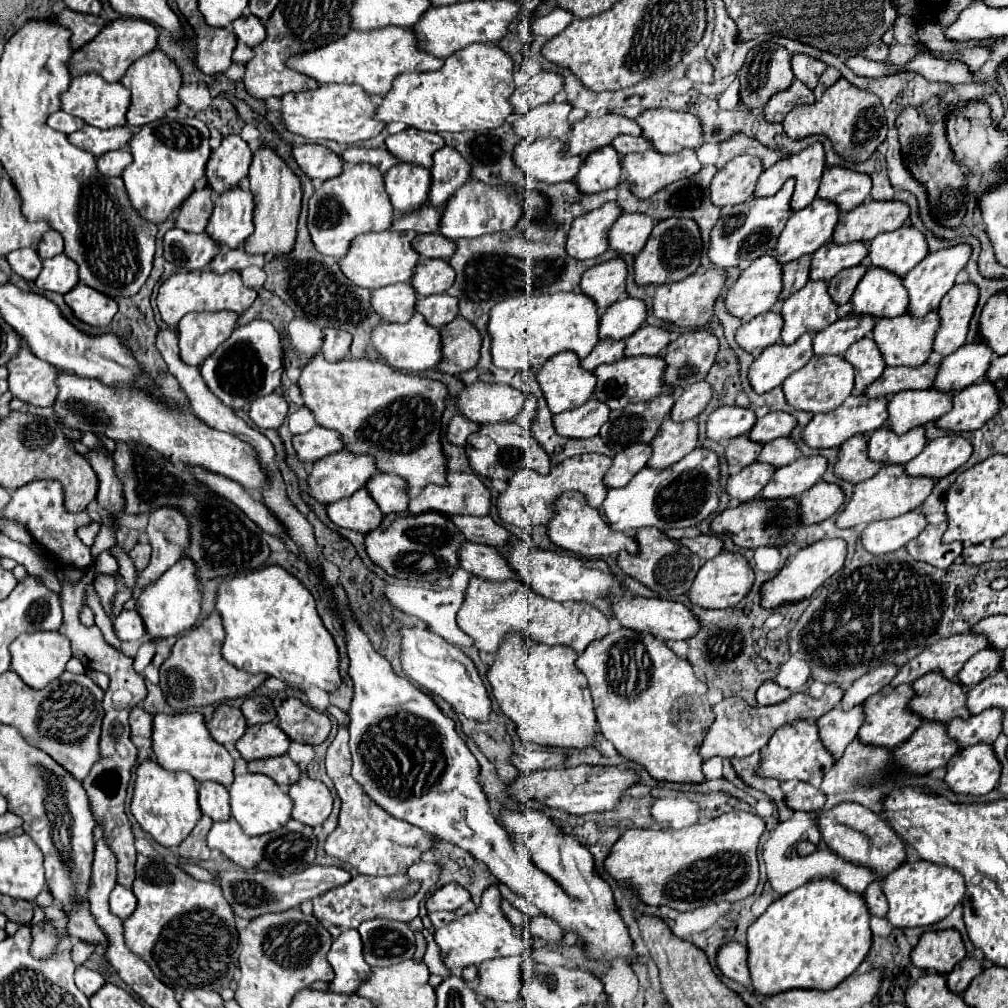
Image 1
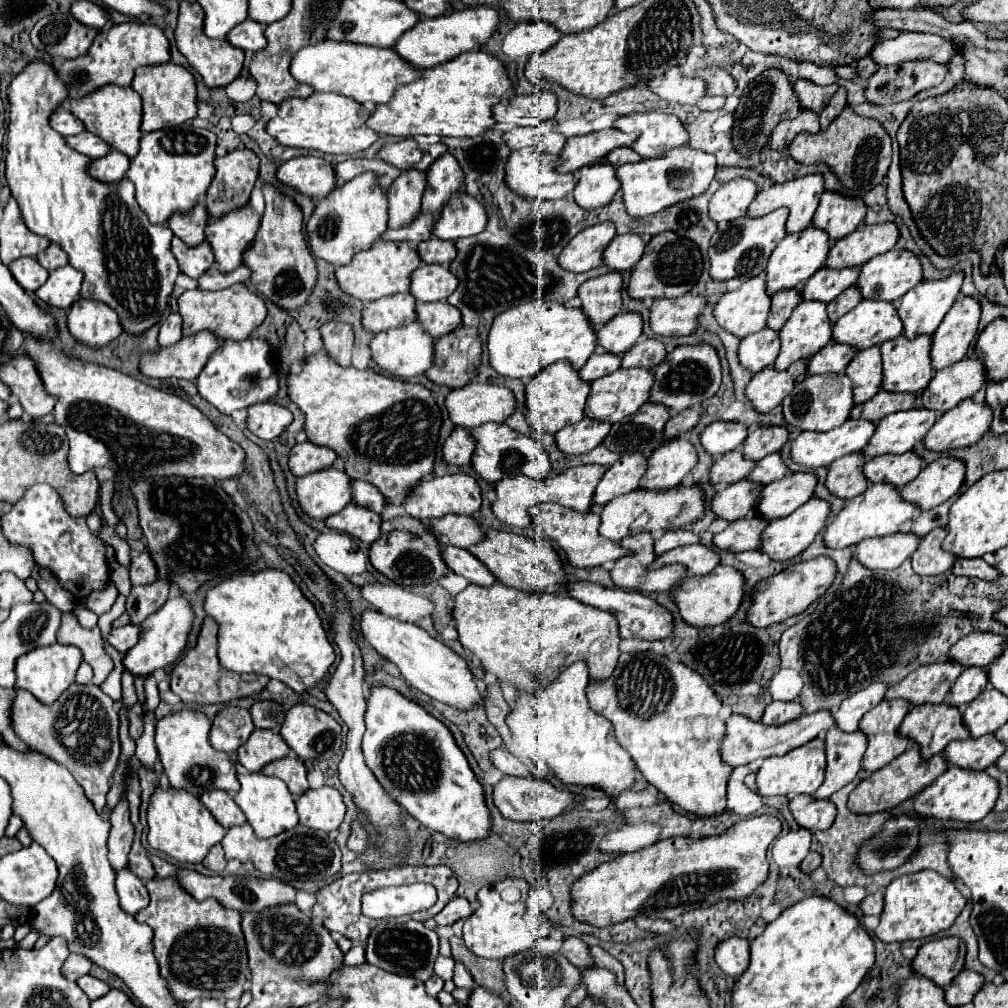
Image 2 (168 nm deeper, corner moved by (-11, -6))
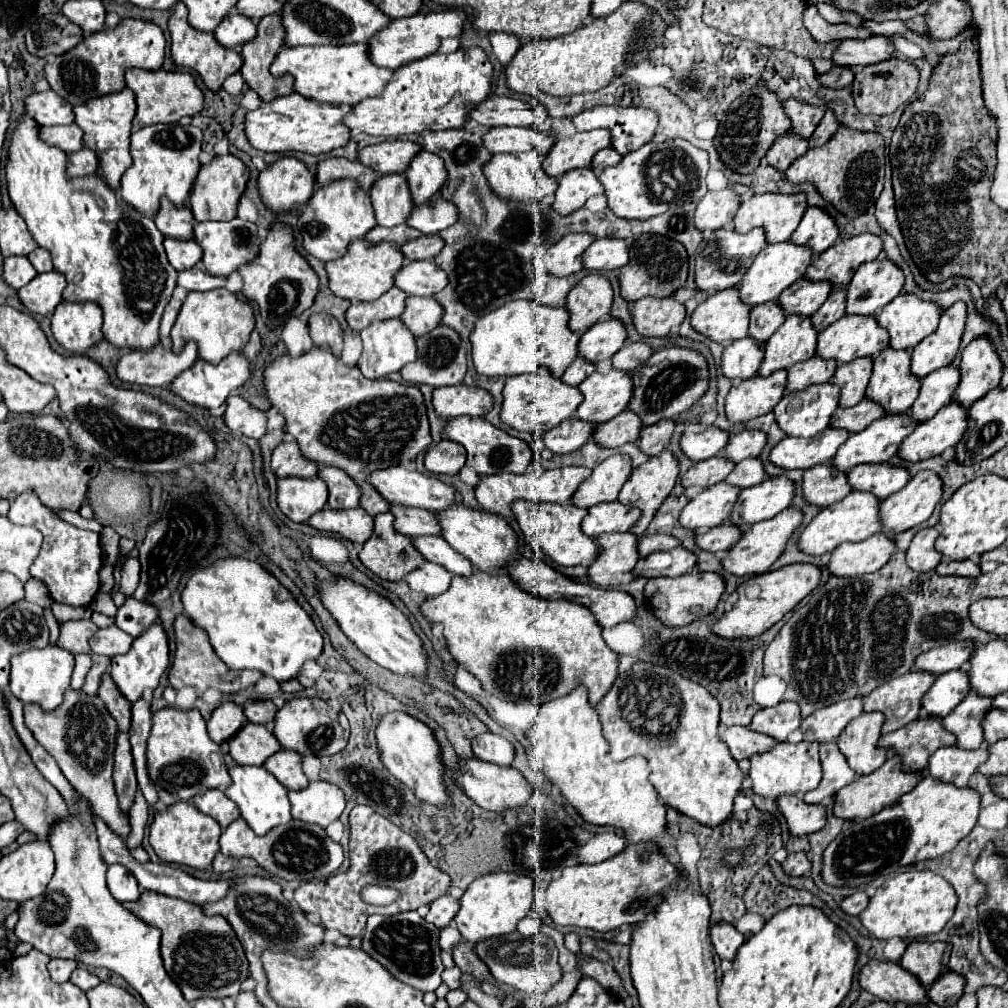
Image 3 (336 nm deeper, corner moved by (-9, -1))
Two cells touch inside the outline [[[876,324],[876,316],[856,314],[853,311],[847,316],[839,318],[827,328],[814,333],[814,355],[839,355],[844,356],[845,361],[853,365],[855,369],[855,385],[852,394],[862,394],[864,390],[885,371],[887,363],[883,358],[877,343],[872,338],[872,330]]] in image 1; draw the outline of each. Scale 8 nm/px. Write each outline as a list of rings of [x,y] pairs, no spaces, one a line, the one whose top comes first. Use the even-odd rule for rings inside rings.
[[[853,311],[839,318],[827,328],[814,333],[814,355],[844,356],[846,350],[857,340],[872,335],[876,316],[856,314]]]
[[[872,335],[851,344],[844,358],[855,369],[855,385],[852,394],[864,393],[864,390],[881,376],[885,368],[888,368]]]

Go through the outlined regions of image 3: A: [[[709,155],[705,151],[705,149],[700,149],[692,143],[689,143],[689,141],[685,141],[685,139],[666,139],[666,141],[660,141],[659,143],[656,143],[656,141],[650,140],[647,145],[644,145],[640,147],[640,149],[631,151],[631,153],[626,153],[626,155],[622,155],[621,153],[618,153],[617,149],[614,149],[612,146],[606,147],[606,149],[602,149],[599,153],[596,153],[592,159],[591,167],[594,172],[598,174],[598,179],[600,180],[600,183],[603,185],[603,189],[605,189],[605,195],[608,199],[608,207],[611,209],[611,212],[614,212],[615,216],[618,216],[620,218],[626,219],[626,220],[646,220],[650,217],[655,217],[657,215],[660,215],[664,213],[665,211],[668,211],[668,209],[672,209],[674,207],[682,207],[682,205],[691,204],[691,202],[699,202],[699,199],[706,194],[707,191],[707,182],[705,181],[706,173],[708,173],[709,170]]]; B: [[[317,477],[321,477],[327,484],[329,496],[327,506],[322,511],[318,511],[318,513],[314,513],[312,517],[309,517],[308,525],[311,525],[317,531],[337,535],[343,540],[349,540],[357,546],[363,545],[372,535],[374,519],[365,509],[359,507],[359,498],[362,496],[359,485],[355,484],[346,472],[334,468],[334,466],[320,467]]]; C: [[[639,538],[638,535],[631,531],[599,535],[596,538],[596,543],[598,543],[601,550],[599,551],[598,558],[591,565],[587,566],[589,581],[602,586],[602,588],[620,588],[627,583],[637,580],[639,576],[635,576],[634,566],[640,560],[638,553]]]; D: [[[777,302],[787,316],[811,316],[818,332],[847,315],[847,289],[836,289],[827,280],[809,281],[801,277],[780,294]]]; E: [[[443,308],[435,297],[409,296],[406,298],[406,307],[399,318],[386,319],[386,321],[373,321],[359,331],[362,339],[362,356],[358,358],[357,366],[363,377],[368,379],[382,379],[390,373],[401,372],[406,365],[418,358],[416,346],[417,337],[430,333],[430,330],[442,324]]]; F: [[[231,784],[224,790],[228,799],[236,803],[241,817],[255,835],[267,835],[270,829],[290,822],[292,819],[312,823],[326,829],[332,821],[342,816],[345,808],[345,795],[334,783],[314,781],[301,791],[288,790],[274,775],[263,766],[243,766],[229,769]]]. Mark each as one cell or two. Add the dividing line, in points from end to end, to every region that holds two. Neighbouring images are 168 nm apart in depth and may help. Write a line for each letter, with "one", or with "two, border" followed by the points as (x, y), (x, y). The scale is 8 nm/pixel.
A: two, border (623, 156), (616, 164), (606, 166), (598, 175)
B: two, border (327, 506), (331, 508), (358, 507)
C: one
D: two, border (834, 287), (827, 299), (812, 316)
E: two, border (399, 318), (407, 328), (416, 338)
F: two, border (289, 790), (287, 795), (290, 804), (290, 814), (293, 818)

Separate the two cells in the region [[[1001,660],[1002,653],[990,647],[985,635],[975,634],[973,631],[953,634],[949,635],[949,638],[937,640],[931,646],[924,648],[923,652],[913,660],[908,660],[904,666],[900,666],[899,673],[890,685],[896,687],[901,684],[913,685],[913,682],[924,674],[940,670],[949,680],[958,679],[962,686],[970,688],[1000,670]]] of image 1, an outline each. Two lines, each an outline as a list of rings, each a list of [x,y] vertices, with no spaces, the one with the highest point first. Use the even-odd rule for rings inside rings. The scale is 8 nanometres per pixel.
[[[973,631],[949,635],[949,638],[937,640],[924,648],[913,660],[900,666],[899,673],[890,685],[913,685],[913,682],[924,674],[937,670],[949,680],[955,680],[966,662],[987,647],[990,647],[988,638]]]
[[[987,647],[974,654],[966,662],[963,669],[958,672],[956,679],[958,679],[962,686],[970,688],[972,685],[979,684],[987,676],[992,676],[994,672],[1000,670],[1001,660],[1002,653],[999,653],[997,649]]]

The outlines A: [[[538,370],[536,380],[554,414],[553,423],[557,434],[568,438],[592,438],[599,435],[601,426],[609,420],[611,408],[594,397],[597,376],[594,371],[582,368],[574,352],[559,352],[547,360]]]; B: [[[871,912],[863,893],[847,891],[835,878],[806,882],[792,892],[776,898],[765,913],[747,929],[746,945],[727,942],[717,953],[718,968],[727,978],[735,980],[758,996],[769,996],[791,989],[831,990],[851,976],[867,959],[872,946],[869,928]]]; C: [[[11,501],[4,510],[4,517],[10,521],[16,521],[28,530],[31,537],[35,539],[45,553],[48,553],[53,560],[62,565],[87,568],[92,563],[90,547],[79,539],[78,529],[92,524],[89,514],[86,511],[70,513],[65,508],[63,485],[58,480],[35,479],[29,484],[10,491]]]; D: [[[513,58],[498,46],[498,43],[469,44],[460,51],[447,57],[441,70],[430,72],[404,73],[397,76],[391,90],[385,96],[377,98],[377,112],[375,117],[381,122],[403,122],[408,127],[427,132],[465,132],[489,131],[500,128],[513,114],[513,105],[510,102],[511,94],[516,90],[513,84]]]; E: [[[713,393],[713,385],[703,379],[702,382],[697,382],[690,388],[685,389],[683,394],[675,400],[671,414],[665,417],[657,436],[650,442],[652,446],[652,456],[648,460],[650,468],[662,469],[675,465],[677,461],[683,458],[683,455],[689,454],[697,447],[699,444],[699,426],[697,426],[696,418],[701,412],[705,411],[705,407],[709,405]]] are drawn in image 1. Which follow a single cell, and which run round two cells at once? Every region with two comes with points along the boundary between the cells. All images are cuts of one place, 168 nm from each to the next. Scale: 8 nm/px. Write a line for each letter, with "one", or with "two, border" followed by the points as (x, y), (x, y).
A: two, border (593, 397), (587, 399), (578, 407), (560, 411), (554, 415)
B: two, border (746, 944), (748, 969), (753, 989)
C: one
D: one
E: two, border (670, 414), (677, 421), (695, 419)

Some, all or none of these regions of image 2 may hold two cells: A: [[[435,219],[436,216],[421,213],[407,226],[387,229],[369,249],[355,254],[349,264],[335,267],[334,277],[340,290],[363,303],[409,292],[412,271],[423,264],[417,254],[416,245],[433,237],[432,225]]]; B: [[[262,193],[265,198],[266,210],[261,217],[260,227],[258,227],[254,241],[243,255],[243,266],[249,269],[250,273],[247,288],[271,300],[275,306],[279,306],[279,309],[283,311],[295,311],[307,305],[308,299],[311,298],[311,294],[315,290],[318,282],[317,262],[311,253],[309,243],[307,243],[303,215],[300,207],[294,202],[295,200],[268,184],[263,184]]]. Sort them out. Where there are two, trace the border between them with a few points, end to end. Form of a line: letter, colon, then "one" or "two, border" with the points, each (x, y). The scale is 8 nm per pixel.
A: two, border (380, 239), (404, 240), (411, 242), (415, 246)
B: one

